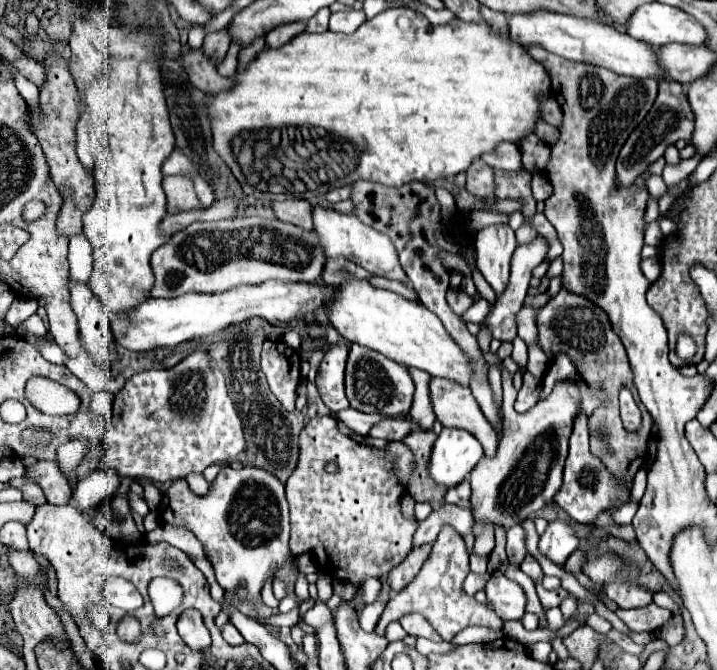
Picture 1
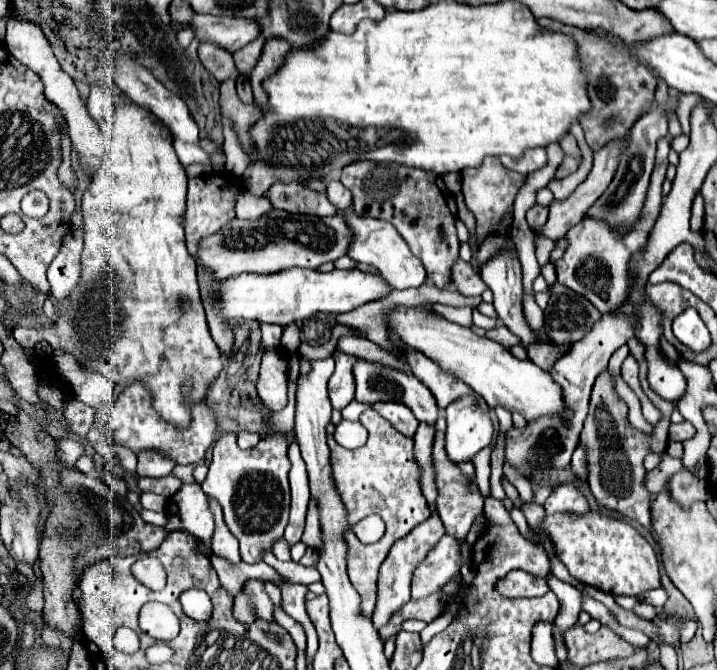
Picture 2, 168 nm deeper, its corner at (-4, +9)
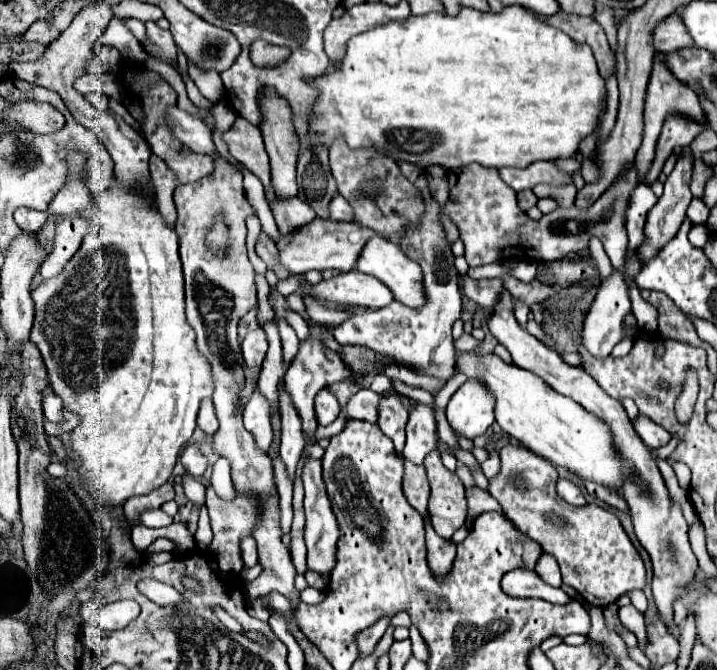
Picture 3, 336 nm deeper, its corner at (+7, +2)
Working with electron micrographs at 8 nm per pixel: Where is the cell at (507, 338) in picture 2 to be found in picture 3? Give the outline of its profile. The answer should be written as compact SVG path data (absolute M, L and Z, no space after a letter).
M464 333L460 339L456 339L454 341L454 347L458 349L458 351L472 351L472 349L476 349L480 345L480 341L476 341L472 335L468 335L468 333Z

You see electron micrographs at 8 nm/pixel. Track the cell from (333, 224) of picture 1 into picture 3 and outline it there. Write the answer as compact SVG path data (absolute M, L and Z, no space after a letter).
M372 237L364 247L364 251L356 263L356 269L360 273L368 273L368 275L380 279L384 285L388 285L388 289L394 293L396 301L400 301L408 307L424 305L422 269L420 269L420 265L416 265L416 261L412 261L410 257L404 255L404 251L400 249L398 243L392 243L392 241L382 239L382 237Z

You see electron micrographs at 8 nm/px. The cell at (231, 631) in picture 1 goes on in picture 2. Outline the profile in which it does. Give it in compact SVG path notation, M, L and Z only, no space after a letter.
M241 592L235 602L233 602L233 614L235 618L243 624L243 626L249 626L255 618L253 618L253 610L251 610L251 604L249 604L249 598Z

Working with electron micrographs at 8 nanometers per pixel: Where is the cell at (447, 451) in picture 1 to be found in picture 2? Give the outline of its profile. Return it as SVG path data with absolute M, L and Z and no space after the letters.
M465 396L445 410L447 432L445 432L445 450L451 462L471 462L475 454L491 444L493 424L489 418L487 404L477 398Z

